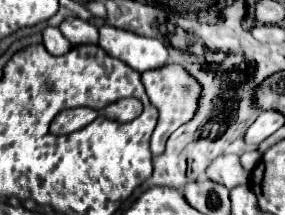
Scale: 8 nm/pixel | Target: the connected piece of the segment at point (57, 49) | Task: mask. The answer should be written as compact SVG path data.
M46 27L44 29L44 47L50 55L62 55L72 45L68 45L68 41L64 39L64 35L60 33L58 27Z

